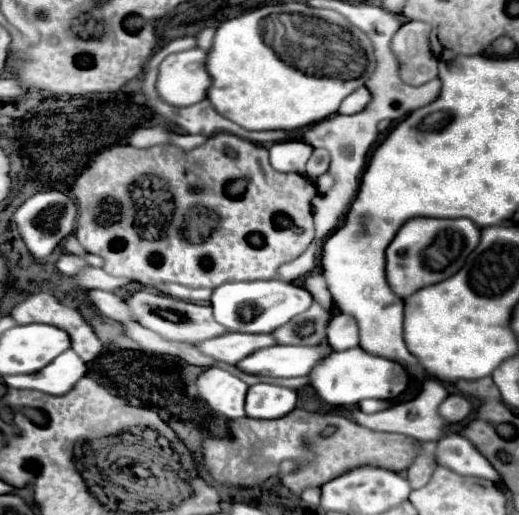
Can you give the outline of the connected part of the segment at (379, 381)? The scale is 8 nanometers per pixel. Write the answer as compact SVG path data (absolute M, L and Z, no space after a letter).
M358 346L328 354L326 358L322 358L322 362L318 362L318 366L314 366L308 376L316 396L330 406L356 406L364 398L390 400L404 392L408 386L408 374L400 364L380 356L372 356Z

